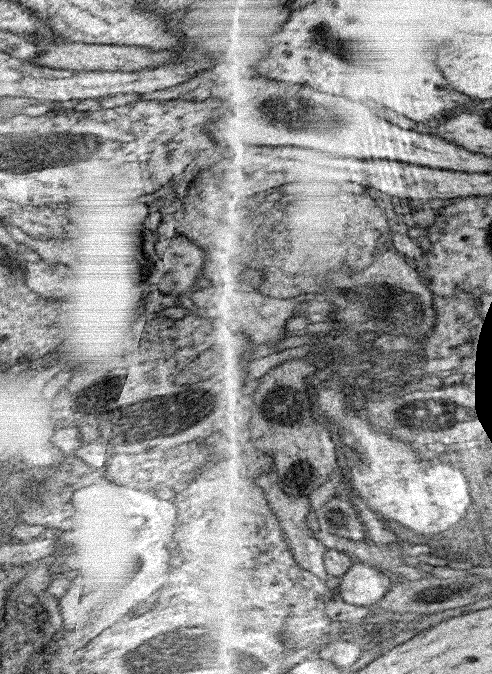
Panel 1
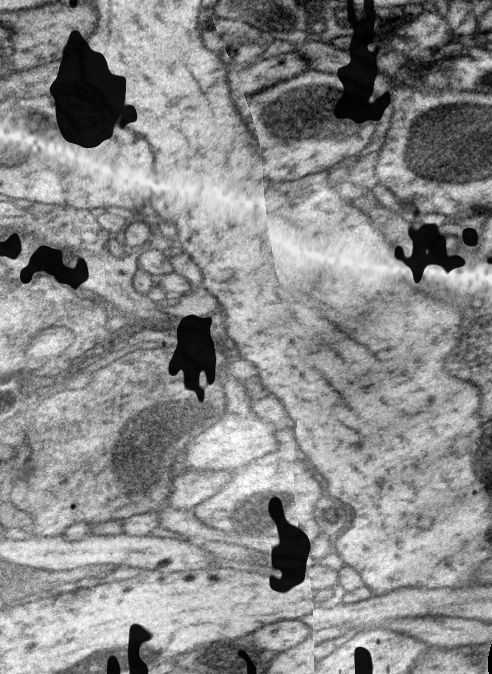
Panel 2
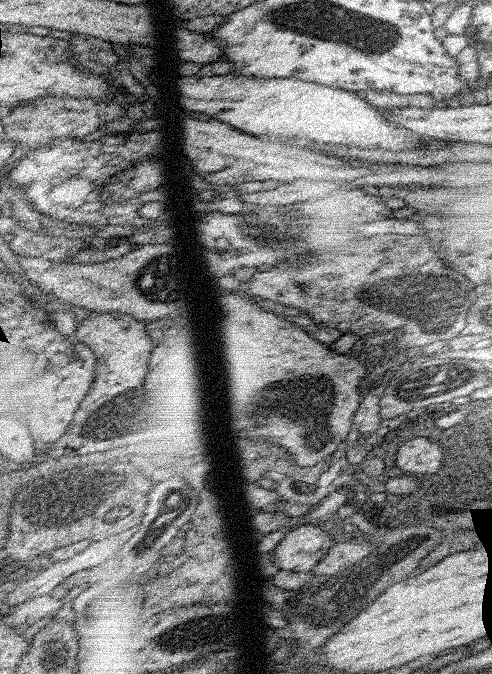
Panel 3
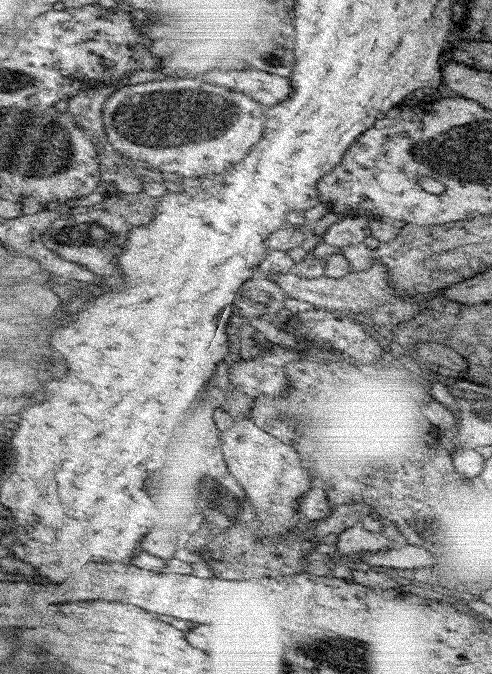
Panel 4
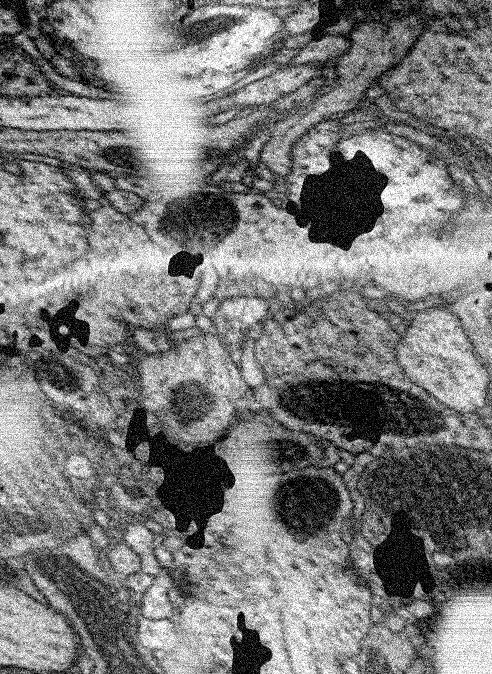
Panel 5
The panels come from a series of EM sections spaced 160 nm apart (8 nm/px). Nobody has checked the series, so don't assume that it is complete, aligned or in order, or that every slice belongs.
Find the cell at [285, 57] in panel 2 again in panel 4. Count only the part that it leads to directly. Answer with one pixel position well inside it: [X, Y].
[267, 89]

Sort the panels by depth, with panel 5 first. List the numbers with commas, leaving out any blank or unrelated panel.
5, 3, 1, 4, 2

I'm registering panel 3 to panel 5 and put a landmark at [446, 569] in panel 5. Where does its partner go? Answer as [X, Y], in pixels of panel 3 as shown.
[47, 558]

